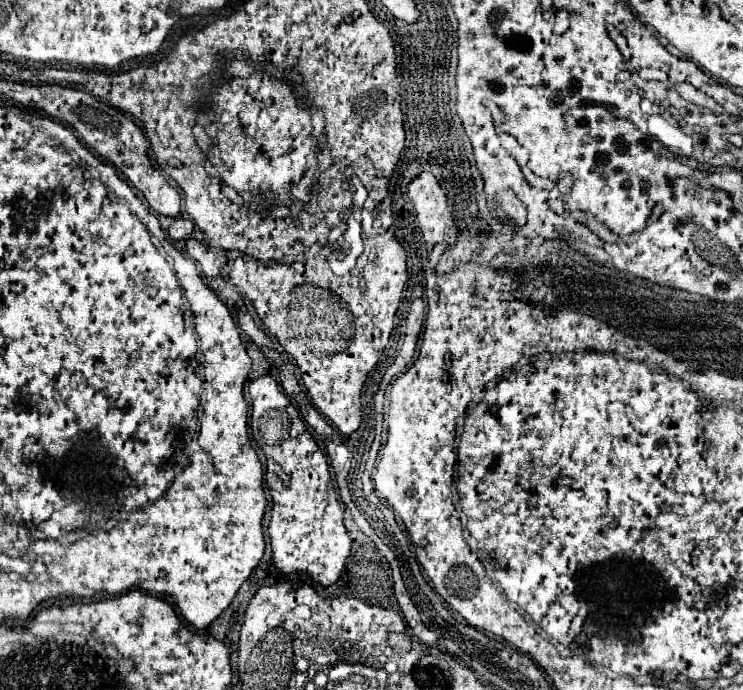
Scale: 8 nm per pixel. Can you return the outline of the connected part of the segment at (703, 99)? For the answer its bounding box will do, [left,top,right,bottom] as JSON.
[674,82,718,114]

